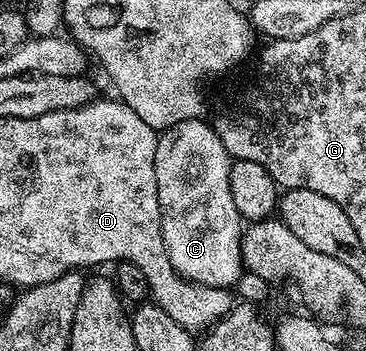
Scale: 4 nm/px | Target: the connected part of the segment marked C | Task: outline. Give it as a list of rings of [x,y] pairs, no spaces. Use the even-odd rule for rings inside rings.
[[[202,118],[186,119],[177,125],[166,128],[155,140],[155,172],[157,173],[157,197],[159,198],[159,212],[161,213],[161,233],[165,241],[165,249],[169,253],[169,261],[181,278],[188,279],[191,283],[200,283],[206,287],[226,287],[231,289],[238,284],[240,276],[245,271],[243,254],[241,253],[245,223],[237,213],[237,205],[233,205],[233,189],[229,189],[232,157],[225,149],[218,130],[214,126],[210,127],[209,124],[203,122]]]

